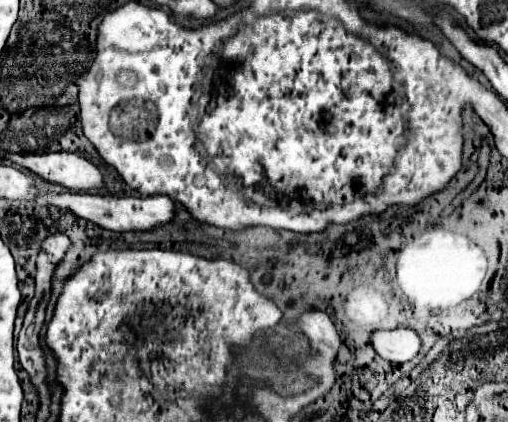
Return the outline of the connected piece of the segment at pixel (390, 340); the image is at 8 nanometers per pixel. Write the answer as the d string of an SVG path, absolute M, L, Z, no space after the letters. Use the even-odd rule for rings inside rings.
M410 328L380 330L372 334L372 346L384 360L404 364L420 354L422 338Z

